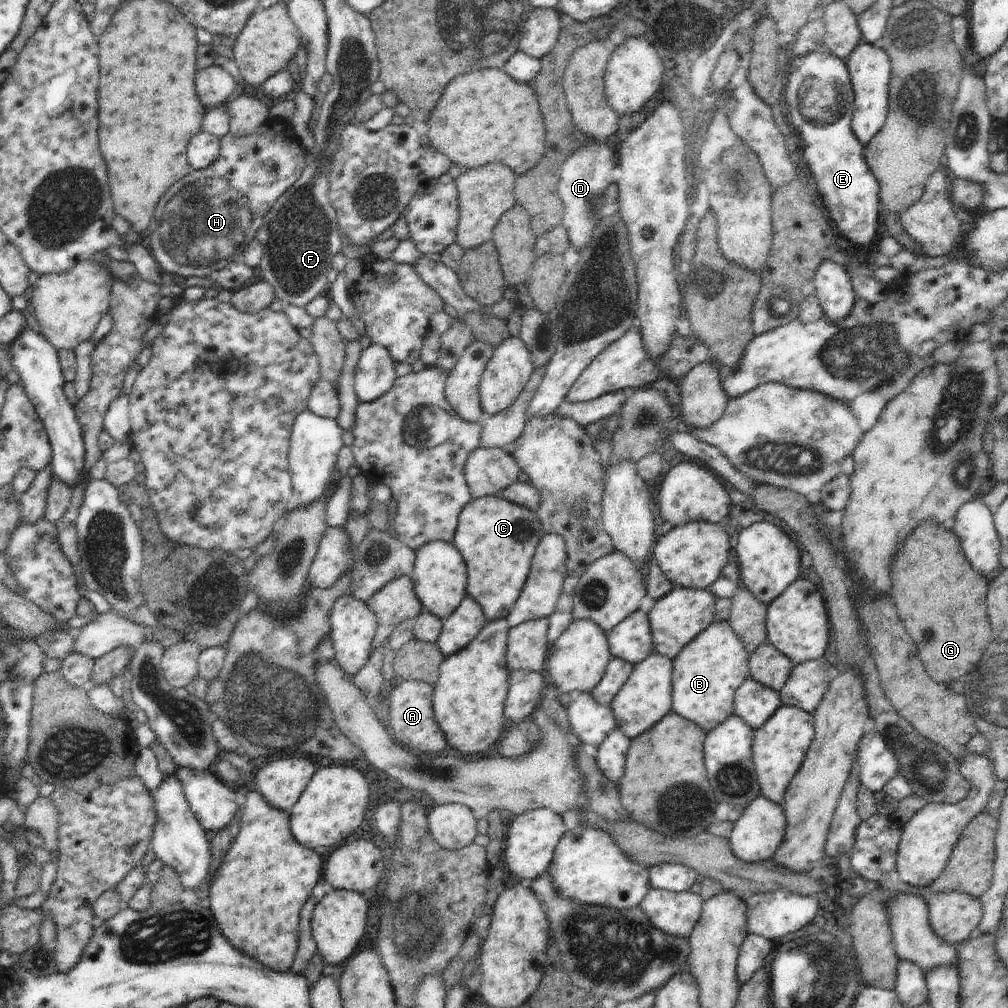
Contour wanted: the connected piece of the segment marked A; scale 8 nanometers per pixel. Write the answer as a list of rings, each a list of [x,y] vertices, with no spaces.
[[[403,681],[390,693],[390,728],[402,747],[420,752],[440,752],[448,742],[434,717],[432,698],[434,687],[423,681]]]

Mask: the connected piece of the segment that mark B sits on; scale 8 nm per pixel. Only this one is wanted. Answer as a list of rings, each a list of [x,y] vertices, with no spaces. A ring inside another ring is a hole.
[[[715,621],[700,632],[673,661],[671,711],[698,724],[704,733],[711,732],[733,715],[733,699],[738,686],[749,677],[749,656],[727,621]]]

